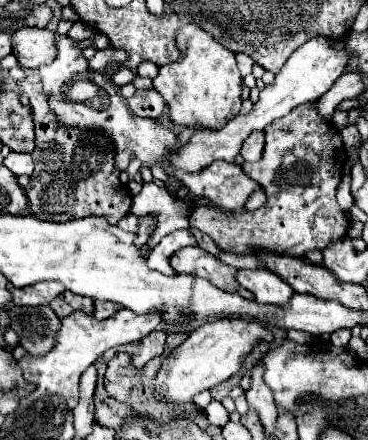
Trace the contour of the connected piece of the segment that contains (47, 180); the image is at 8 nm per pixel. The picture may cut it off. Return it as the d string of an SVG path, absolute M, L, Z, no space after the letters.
M30 71L22 81L16 81L20 93L28 95L30 105L32 105L32 117L34 117L34 127L36 127L36 149L32 151L34 159L34 173L32 173L32 183L28 187L28 201L32 205L32 215L44 221L56 221L64 223L70 219L82 219L82 217L104 217L110 223L118 223L124 215L130 213L132 207L132 195L126 185L120 183L118 179L118 169L114 167L114 147L112 143L98 131L88 131L88 129L62 129L62 125L56 121L52 111L48 109L48 101L44 99L44 93L40 93L40 81L36 77L36 71Z

